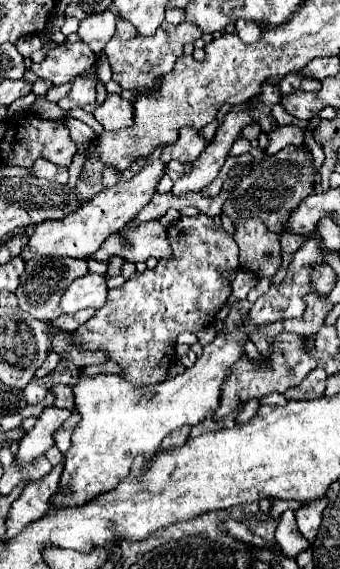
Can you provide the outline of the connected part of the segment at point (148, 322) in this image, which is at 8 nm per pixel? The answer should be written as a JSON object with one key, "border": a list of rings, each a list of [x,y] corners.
{"border":[[[199,213],[197,217],[179,217],[169,229],[167,237],[173,251],[171,261],[159,261],[153,271],[143,271],[131,275],[119,289],[109,289],[105,307],[95,311],[95,315],[75,331],[75,341],[83,343],[85,349],[105,349],[111,361],[123,367],[123,377],[135,387],[153,385],[165,381],[167,369],[175,357],[175,341],[179,333],[197,333],[215,321],[217,309],[221,309],[229,299],[229,275],[239,269],[239,249],[223,227],[215,227],[213,219]]]}

